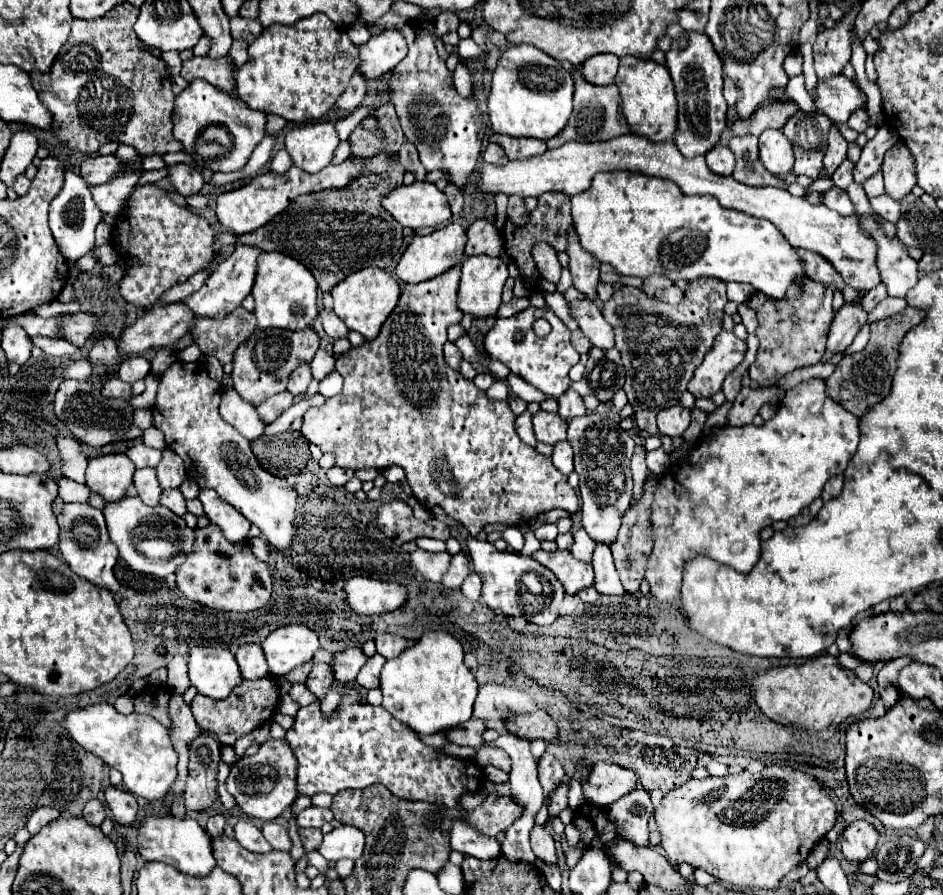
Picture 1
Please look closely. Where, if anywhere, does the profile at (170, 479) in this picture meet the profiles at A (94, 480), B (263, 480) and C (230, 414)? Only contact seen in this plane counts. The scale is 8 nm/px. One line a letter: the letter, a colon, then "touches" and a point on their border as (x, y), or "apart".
A: apart
B: touches (180, 457)
C: apart

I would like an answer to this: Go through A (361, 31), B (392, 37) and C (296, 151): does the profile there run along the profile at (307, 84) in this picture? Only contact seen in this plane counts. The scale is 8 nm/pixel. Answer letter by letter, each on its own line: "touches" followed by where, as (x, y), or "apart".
A: touches (350, 39)
B: touches (358, 59)
C: touches (307, 122)

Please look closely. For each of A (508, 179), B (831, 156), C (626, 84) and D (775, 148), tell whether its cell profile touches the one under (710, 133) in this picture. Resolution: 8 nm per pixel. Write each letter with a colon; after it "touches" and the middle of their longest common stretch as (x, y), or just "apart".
A: touches (683, 155)
B: apart
C: touches (675, 98)
D: apart

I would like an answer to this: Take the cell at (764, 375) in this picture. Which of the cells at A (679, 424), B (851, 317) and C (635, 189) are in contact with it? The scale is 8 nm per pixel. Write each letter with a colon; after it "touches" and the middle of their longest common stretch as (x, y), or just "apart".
A: apart
B: touches (827, 335)
C: touches (778, 301)

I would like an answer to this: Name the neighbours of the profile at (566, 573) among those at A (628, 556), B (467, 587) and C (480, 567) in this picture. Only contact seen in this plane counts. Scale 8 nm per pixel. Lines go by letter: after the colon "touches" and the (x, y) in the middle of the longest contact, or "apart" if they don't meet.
A: apart
B: apart
C: touches (543, 565)

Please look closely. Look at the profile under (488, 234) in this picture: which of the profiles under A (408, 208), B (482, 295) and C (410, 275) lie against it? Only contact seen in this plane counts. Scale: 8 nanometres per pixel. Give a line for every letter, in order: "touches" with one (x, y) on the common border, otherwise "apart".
A: apart
B: touches (483, 254)
C: touches (465, 243)

